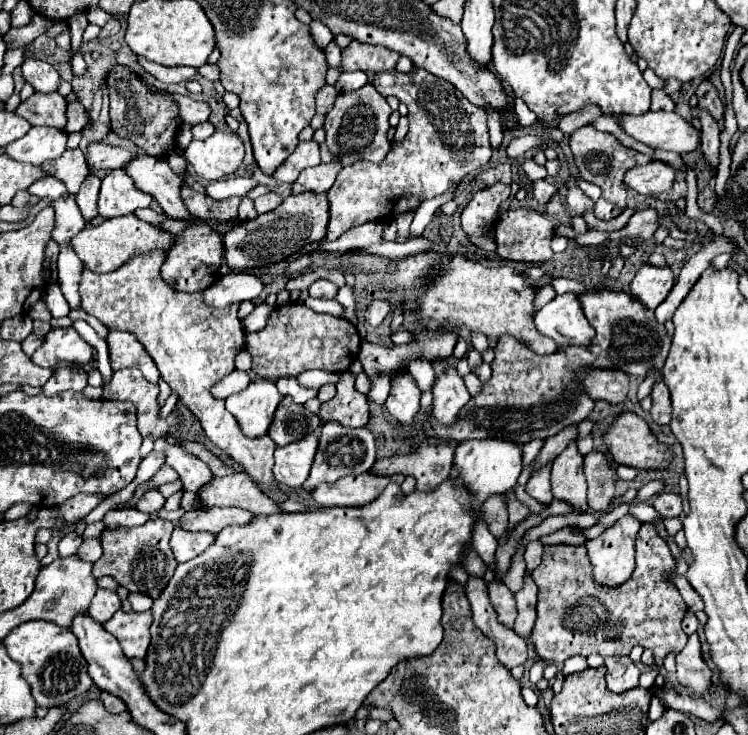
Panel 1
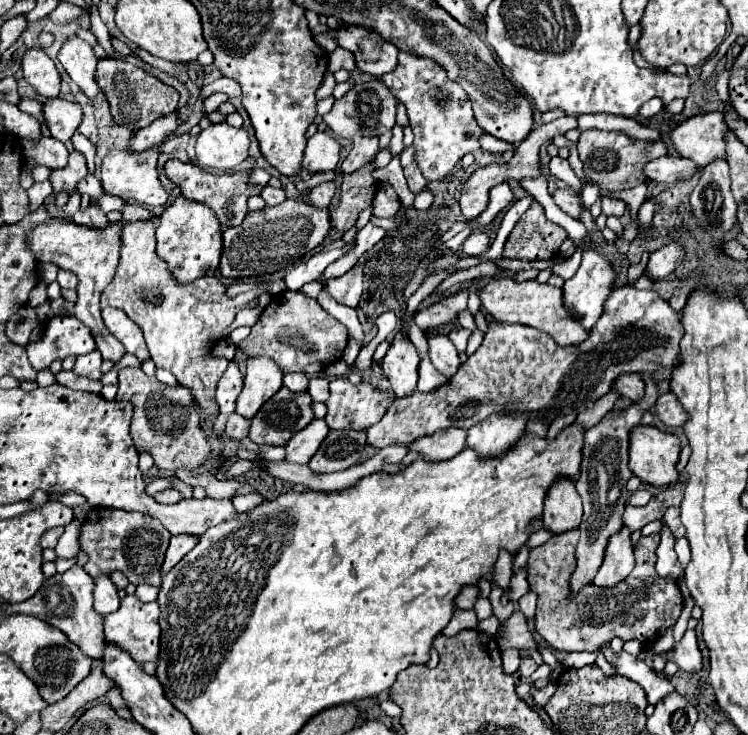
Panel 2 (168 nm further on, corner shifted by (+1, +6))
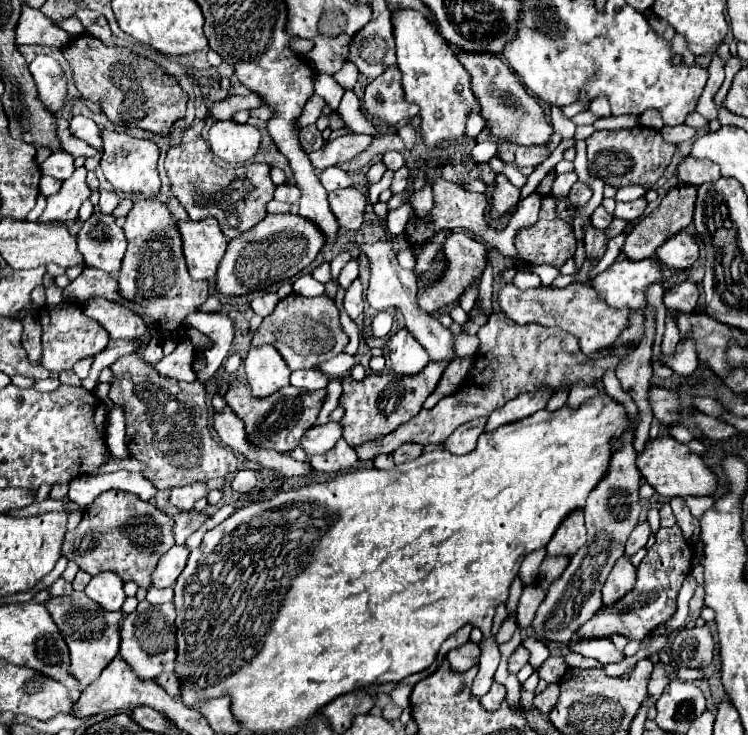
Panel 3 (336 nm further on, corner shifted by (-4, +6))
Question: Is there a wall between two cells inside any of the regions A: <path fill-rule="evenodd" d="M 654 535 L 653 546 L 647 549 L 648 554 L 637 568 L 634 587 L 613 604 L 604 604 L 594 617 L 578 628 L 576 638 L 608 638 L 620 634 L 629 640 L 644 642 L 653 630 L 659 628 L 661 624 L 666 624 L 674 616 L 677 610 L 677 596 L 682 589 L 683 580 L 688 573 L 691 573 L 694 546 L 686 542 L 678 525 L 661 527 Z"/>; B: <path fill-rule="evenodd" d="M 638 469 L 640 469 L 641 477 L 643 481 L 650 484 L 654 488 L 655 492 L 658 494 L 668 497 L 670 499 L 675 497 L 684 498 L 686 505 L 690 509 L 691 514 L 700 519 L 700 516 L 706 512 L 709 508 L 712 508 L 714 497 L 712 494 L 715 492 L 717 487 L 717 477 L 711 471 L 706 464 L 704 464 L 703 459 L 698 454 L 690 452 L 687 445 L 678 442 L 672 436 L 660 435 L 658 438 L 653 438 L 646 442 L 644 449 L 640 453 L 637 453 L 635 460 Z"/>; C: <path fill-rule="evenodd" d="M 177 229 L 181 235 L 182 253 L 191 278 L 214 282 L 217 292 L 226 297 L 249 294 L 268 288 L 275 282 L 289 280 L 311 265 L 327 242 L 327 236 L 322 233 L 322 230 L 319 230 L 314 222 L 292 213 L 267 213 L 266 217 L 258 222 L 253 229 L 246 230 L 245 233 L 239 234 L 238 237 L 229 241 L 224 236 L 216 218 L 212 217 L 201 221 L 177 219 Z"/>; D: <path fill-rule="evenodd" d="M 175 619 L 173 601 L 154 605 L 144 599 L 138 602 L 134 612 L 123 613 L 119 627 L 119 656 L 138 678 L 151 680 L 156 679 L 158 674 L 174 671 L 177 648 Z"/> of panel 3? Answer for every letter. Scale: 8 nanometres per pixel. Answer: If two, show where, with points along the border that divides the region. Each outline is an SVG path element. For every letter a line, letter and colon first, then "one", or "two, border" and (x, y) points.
A: one
B: two, border (711, 495), (699, 496), (689, 494), (683, 497)
C: two, border (228, 241), (217, 266), (214, 281)
D: one

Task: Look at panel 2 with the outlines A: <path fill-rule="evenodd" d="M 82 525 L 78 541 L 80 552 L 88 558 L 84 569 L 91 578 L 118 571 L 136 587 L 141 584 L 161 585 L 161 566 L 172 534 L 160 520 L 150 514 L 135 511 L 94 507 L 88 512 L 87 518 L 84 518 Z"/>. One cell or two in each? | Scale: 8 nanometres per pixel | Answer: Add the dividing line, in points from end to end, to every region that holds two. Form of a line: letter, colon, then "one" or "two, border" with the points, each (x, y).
A: one

